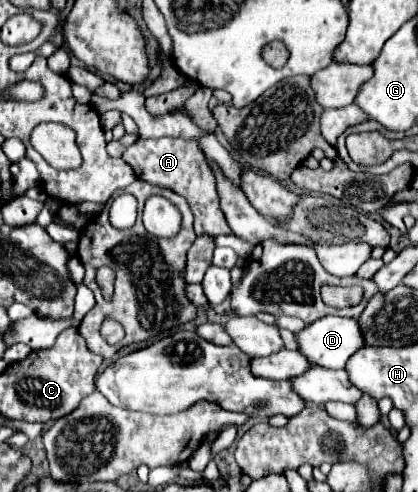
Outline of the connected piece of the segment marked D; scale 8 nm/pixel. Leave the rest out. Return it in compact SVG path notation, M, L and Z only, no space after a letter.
M326 315L308 325L298 335L300 351L314 365L328 369L344 369L346 361L364 347L364 335L358 319Z

